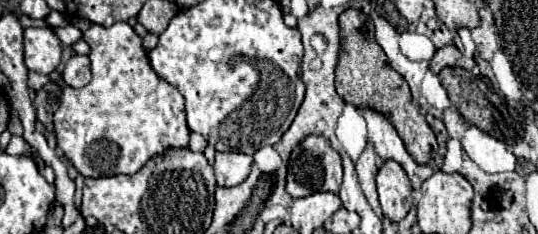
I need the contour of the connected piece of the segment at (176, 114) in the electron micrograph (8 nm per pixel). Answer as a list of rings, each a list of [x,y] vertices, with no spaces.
[[[127,23],[111,27],[91,25],[83,33],[83,39],[91,45],[93,77],[81,89],[64,87],[61,105],[55,111],[57,145],[71,165],[83,177],[133,175],[167,147],[187,147],[185,99],[151,69],[141,37],[133,27]]]

